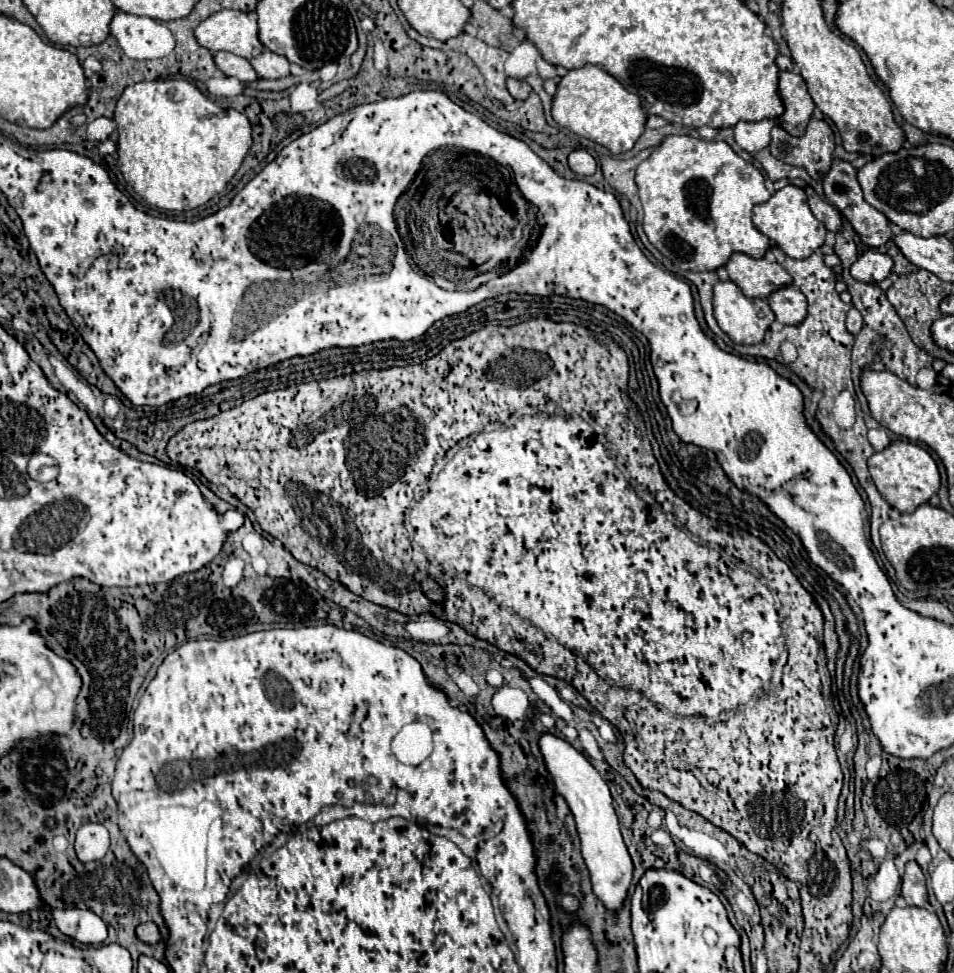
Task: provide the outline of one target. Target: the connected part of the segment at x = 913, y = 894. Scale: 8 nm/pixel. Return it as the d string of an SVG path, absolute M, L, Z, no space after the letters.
M916 861L906 863L906 871L902 877L902 897L908 905L924 907L928 901L928 889L926 889L926 877Z

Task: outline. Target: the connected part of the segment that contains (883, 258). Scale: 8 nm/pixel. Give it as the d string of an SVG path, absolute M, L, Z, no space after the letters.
M868 249L858 257L858 261L850 267L850 273L856 281L864 283L880 283L892 273L894 261L888 253L882 253L878 249Z

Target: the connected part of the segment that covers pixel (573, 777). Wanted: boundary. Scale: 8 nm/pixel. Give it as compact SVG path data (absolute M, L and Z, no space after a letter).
M544 733L540 735L540 751L544 755L544 763L554 781L554 787L566 799L570 811L574 813L578 835L582 841L582 857L590 871L594 893L610 911L616 911L622 907L622 901L628 893L634 867L620 835L610 789L606 781L600 777L600 773L590 765L590 761L568 741L552 733Z

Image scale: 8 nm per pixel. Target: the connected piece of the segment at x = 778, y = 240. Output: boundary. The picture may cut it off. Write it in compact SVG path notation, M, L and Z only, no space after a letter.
M796 185L782 187L768 201L758 203L754 207L752 219L754 219L754 225L792 259L806 259L808 255L812 255L816 249L824 245L824 237L828 233L826 227L812 215L804 189Z

